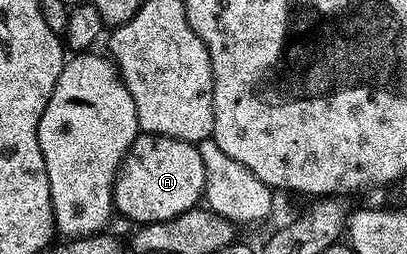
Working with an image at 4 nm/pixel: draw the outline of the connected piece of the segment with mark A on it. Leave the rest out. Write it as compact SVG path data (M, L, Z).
M140 133L127 150L127 157L123 160L121 170L122 173L115 181L115 210L123 213L131 224L160 222L173 216L181 216L181 212L189 212L200 205L207 189L205 164L201 164L198 145L176 138L166 138L160 134Z

